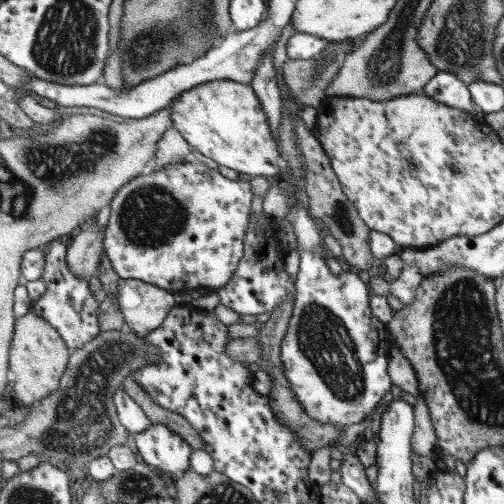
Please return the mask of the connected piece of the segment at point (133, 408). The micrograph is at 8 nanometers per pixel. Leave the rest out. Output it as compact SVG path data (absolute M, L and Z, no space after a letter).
M122 385L115 392L115 404L117 405L118 415L123 426L131 434L141 434L149 430L154 424L151 418L147 416L145 409L134 398L127 394L127 390Z

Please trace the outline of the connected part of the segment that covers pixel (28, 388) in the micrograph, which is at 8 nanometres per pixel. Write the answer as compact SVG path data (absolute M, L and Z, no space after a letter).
M30 311L18 317L10 354L10 370L15 374L13 389L18 400L33 407L59 388L70 363L71 350L51 322Z

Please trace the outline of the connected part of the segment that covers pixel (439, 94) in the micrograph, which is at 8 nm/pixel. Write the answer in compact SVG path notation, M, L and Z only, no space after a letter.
M438 71L435 73L435 76L425 83L421 93L448 107L468 112L470 116L483 118L484 113L473 106L470 92L465 84L449 72Z

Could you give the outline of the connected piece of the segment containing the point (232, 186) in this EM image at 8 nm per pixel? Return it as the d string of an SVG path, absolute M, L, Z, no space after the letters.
M192 159L169 164L149 175L138 176L119 189L111 204L105 254L121 279L142 280L173 294L195 293L202 287L219 290L234 279L244 258L252 216L251 202L253 192L249 177L229 180L218 169L213 170Z

